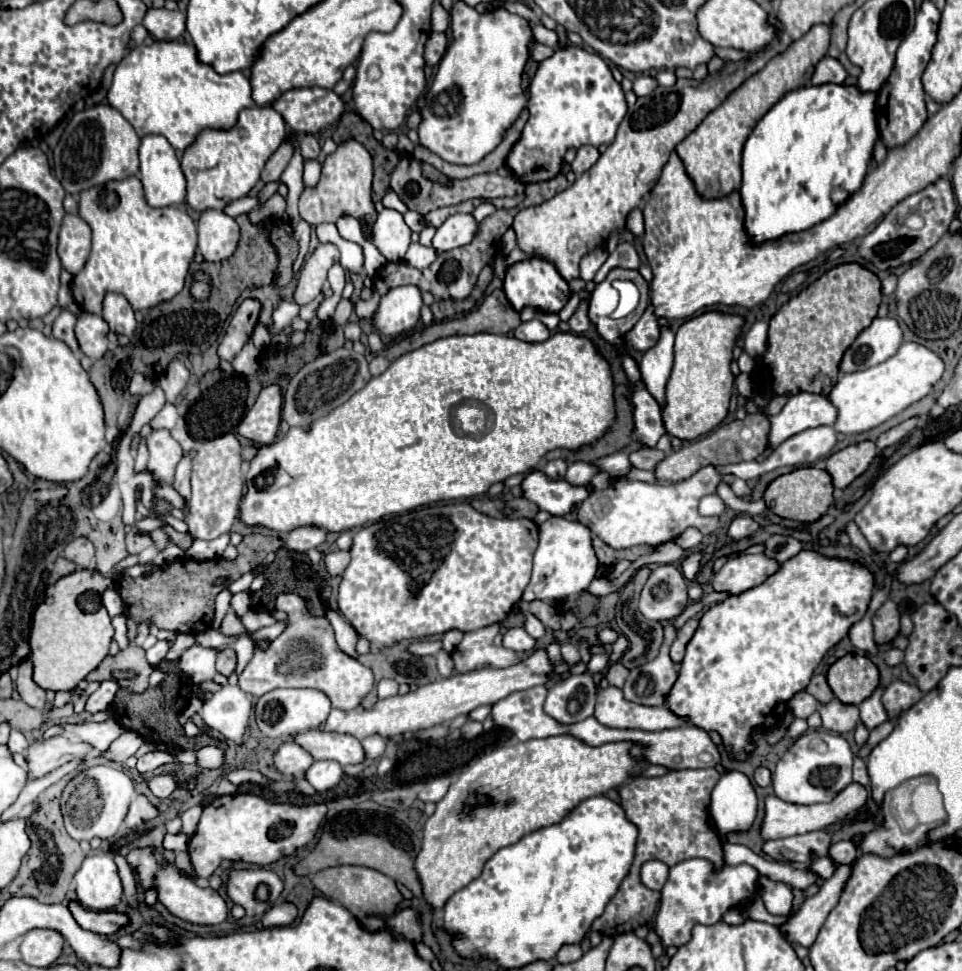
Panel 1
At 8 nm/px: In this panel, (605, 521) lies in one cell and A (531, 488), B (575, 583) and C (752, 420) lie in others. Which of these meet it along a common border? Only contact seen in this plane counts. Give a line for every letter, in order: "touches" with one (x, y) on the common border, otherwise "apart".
A: touches (586, 497)
B: touches (583, 524)
C: touches (690, 475)

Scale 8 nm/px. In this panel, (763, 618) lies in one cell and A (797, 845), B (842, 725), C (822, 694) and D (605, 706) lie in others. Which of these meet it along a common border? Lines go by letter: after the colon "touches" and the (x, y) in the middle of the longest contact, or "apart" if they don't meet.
A: apart
B: apart
C: touches (809, 682)
D: touches (678, 714)

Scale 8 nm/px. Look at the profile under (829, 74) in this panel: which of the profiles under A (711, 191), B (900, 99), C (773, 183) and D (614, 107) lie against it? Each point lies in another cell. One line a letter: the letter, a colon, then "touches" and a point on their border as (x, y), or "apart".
A: touches (815, 66)
B: apart
C: touches (827, 82)
D: apart

